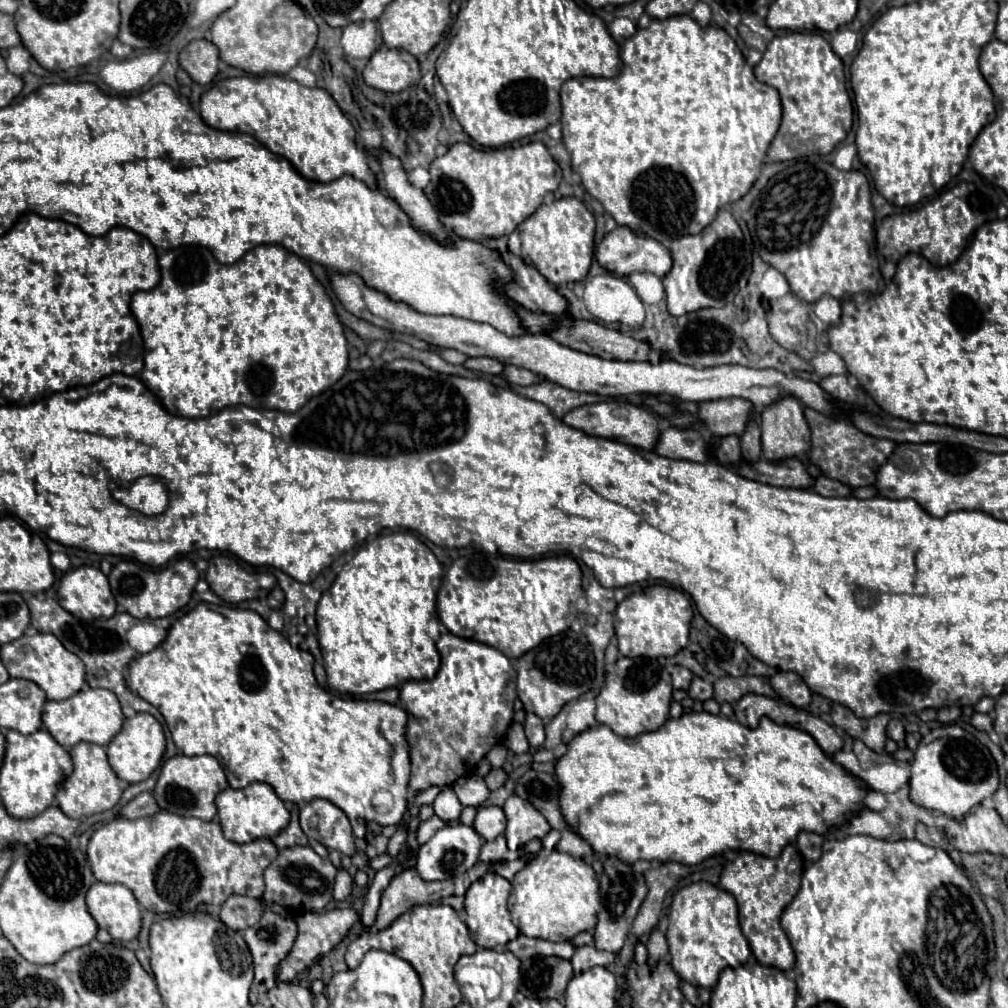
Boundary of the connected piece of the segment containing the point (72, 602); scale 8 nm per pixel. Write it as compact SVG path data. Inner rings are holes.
M96 567L68 571L58 587L58 603L78 619L112 617L116 613L108 577Z

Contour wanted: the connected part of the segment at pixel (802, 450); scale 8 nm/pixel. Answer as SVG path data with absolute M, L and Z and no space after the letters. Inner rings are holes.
M780 397L772 405L766 405L760 417L764 459L804 457L810 451L810 429L796 397Z

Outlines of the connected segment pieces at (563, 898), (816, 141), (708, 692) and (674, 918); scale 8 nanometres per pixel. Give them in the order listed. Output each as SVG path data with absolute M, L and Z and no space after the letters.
M552 851L550 855L538 855L516 873L512 881L514 891L508 901L514 925L526 937L538 937L546 941L568 941L582 931L596 927L596 913L600 909L598 877L590 865L582 859L574 859L570 853Z
M786 33L774 37L754 67L754 75L758 81L778 89L784 107L780 129L768 149L772 161L828 155L846 139L852 127L852 103L846 91L844 67L822 35Z
M694 677L690 683L690 689L688 689L688 695L696 701L708 701L714 697L714 687L710 681L706 681L702 677Z
M700 881L682 887L670 903L668 919L666 939L672 957L670 965L684 981L696 987L714 987L722 969L740 967L750 957L750 945L744 939L738 923L736 899L712 883Z

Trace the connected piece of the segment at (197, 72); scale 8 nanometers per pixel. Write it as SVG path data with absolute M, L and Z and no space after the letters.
M206 39L188 43L180 53L180 65L200 85L210 85L214 81L214 77L218 75L218 63L218 47Z

